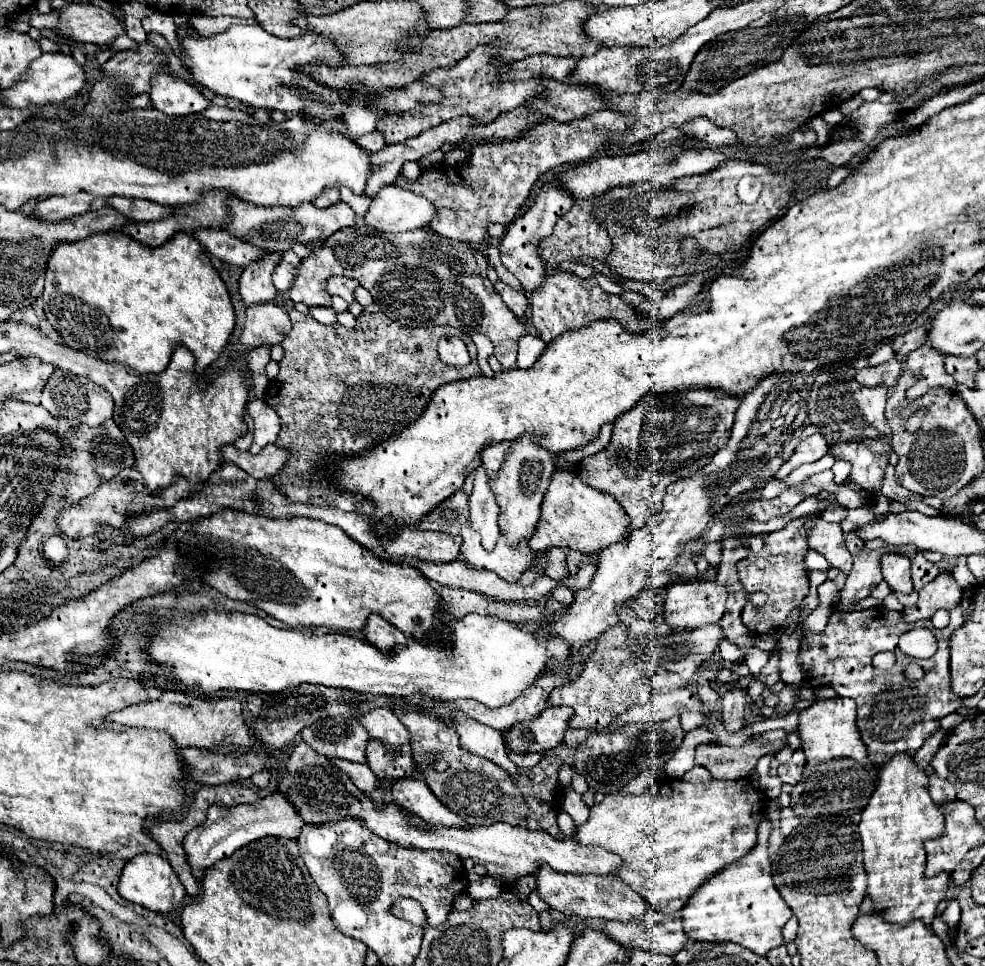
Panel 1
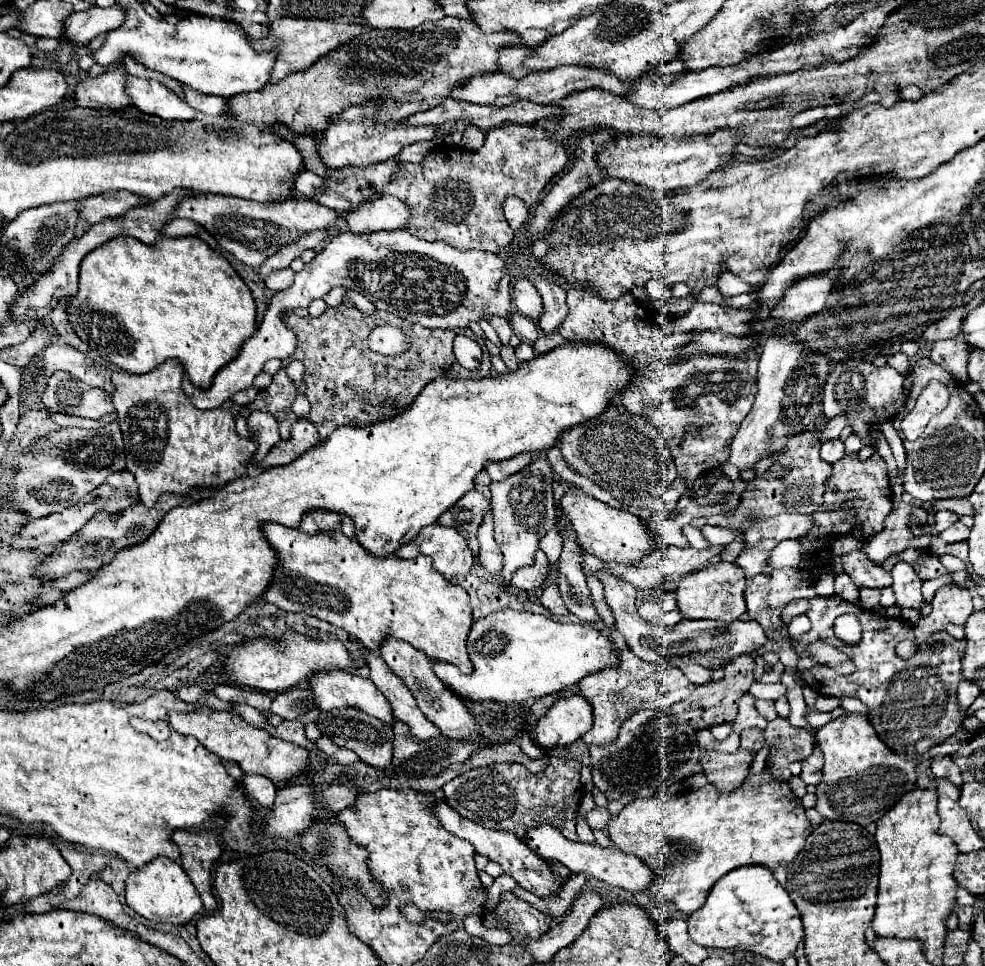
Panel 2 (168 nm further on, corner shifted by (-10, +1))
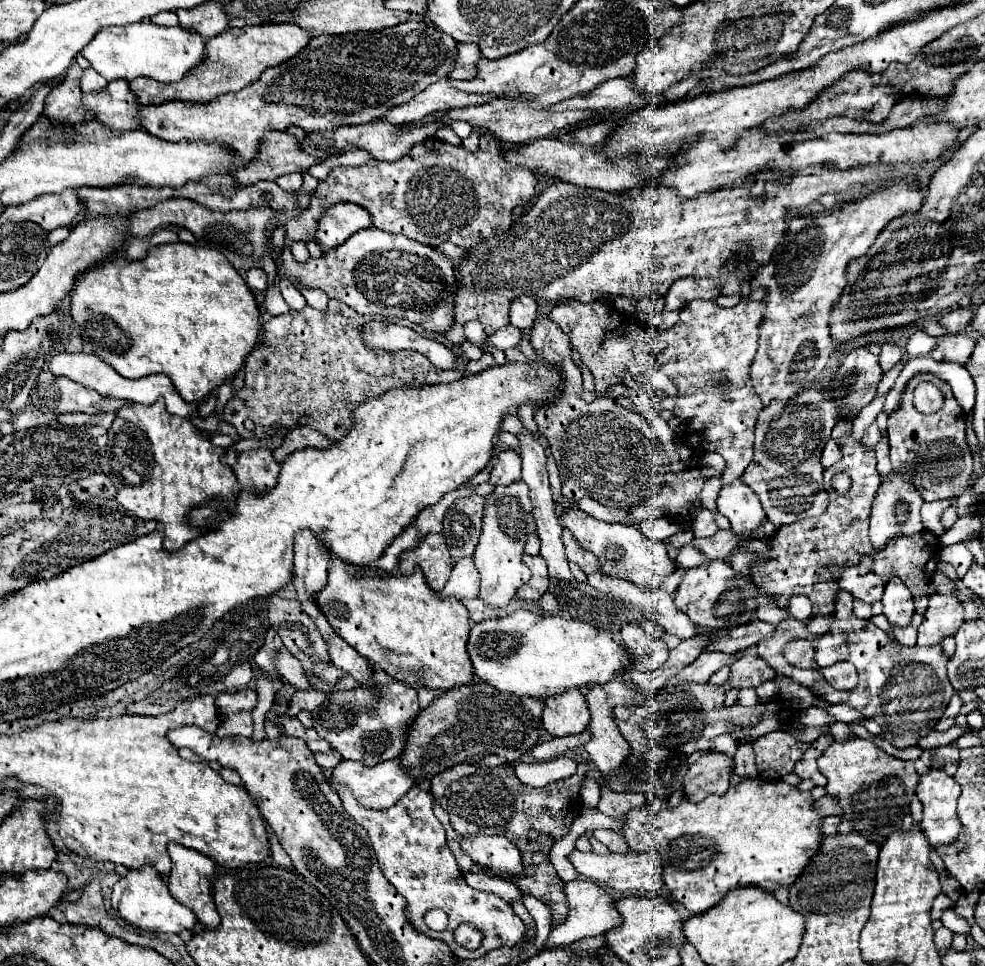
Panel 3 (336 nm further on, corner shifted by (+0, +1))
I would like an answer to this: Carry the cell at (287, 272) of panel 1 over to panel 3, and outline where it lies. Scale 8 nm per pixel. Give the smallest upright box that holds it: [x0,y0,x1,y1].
[246,267,266,291]

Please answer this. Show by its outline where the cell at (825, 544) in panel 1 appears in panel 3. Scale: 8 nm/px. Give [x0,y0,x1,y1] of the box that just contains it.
[840,567,886,603]

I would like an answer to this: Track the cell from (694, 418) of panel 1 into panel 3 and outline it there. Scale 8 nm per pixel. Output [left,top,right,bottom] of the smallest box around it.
[550,297,764,483]

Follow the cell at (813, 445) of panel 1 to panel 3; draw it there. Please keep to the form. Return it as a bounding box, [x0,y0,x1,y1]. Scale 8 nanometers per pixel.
[822,439,842,467]

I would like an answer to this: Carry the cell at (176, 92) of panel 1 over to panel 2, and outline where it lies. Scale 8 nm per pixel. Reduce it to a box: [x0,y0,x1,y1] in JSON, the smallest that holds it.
[126,77,194,119]

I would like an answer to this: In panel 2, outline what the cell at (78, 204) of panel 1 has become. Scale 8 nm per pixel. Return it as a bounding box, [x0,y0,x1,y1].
[2,201,80,271]

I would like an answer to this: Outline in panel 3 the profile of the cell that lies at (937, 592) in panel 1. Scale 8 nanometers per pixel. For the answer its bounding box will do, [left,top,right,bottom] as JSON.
[918,605,962,645]

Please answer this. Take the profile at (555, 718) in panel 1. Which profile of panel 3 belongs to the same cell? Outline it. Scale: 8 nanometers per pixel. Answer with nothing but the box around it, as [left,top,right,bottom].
[542,689,590,737]

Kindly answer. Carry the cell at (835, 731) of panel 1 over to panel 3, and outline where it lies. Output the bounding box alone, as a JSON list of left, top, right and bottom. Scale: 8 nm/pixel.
[818,739,920,803]

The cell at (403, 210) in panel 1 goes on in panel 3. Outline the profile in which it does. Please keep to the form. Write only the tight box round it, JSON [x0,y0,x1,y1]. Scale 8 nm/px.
[314,203,372,247]

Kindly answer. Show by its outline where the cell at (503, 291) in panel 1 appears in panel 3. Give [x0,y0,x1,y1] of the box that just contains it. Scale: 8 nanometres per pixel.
[510,295,538,331]

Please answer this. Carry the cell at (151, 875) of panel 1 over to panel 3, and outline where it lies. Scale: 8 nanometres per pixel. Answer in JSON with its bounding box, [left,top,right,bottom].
[112,865,196,933]

